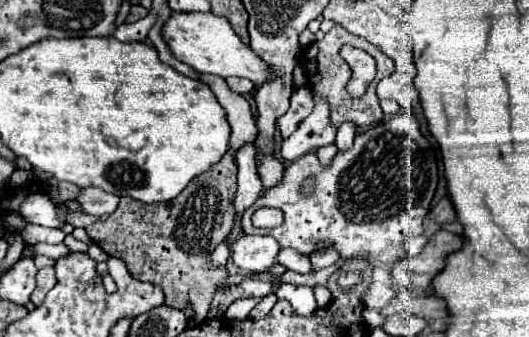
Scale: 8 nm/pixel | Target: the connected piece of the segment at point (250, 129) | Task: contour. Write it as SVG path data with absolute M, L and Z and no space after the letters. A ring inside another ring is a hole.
M204 75L200 79L210 85L210 89L214 91L218 103L228 113L228 121L230 121L230 127L232 127L230 147L238 149L242 143L254 141L254 137L256 137L256 125L254 125L254 119L252 119L250 103L242 95L230 91L228 85L226 85L226 81L222 77Z

